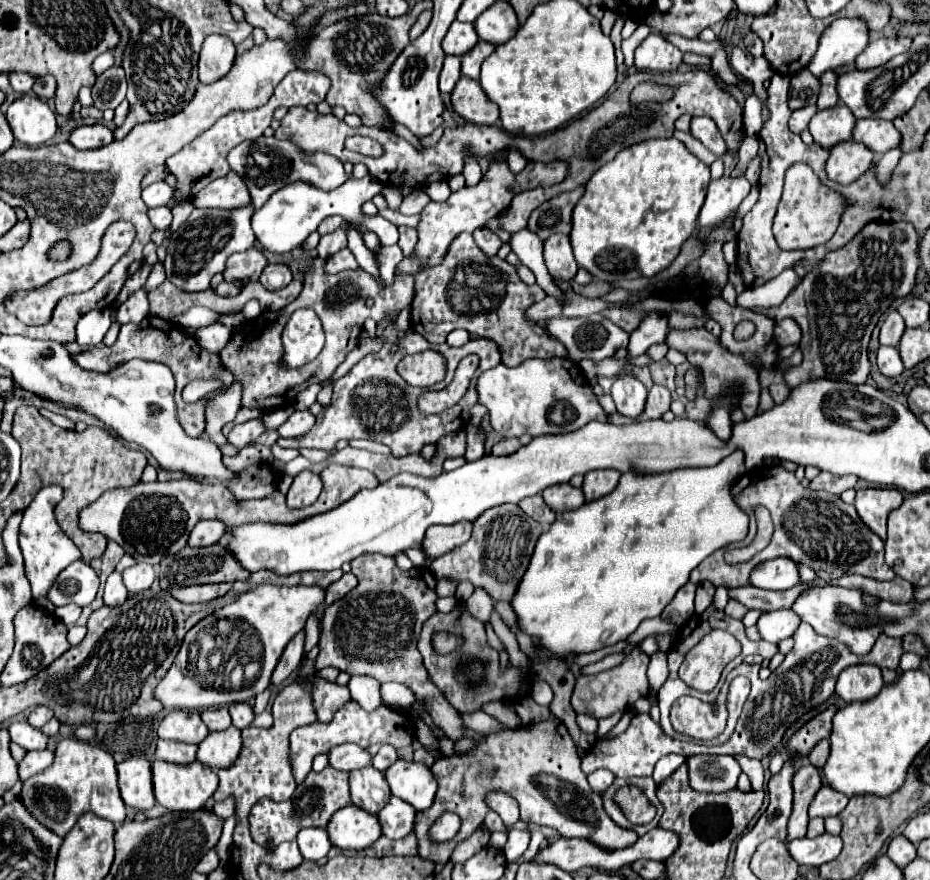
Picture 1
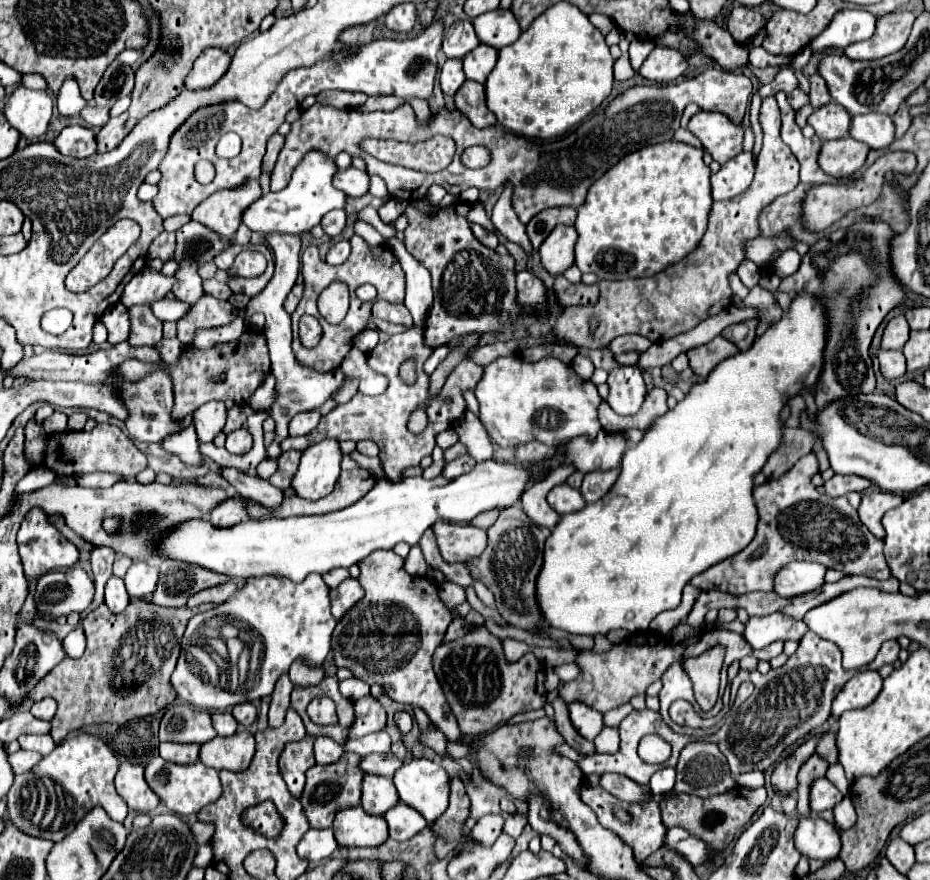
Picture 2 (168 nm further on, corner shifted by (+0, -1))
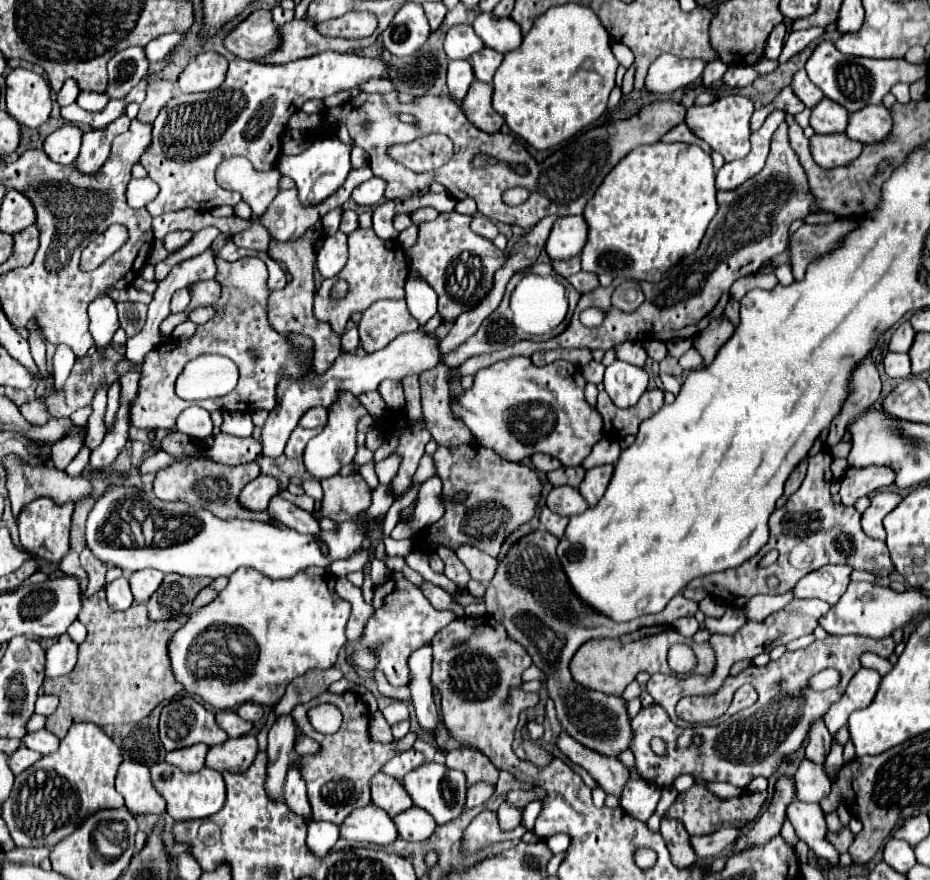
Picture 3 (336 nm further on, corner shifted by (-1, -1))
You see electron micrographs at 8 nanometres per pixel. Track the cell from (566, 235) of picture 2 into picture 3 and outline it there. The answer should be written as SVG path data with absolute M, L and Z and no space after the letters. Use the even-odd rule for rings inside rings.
M582 216L558 218L546 240L550 260L568 260L582 252L586 244L586 222Z

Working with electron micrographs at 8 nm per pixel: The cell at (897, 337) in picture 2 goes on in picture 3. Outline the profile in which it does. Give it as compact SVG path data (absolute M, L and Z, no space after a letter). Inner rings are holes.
M902 322L896 332L892 334L890 338L890 344L888 344L888 350L892 352L908 352L912 342L914 342L914 328L910 326L910 322Z

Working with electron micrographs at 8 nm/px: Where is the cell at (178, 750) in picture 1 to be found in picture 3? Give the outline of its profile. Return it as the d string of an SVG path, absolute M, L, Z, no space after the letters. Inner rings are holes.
M196 744L196 746L188 746L188 748L168 752L166 762L174 764L176 768L180 768L184 772L198 772L200 768L204 768L206 752L208 752L206 744Z

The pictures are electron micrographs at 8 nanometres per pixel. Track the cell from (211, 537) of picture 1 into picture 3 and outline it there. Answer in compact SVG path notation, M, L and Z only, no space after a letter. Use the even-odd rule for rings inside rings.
M258 476L250 484L246 484L240 492L240 504L244 508L252 508L252 512L264 512L268 508L268 500L278 494L282 488L270 476Z

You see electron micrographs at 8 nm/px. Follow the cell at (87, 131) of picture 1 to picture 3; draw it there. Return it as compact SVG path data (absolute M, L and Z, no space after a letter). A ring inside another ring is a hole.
M66 124L58 130L54 130L46 142L44 142L44 152L50 156L50 160L58 164L72 164L76 156L80 154L80 144L82 144L82 130L74 124Z

